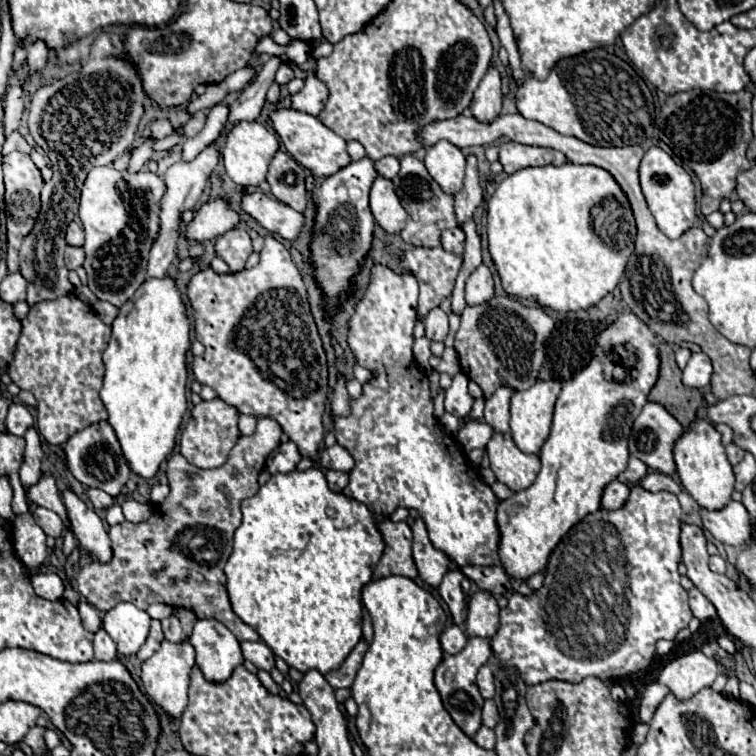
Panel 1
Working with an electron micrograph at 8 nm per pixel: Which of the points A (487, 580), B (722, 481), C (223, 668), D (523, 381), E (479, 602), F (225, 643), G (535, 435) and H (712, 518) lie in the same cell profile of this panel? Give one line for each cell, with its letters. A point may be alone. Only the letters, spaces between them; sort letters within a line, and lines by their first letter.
A
B
C F
D
E
G
H

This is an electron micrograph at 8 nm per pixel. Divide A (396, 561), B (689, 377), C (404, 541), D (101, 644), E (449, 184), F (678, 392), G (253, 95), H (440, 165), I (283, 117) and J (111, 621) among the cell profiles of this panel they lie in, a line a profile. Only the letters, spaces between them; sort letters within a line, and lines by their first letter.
A C
B
D
E H
F
G
I
J

